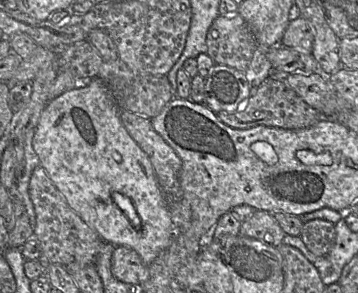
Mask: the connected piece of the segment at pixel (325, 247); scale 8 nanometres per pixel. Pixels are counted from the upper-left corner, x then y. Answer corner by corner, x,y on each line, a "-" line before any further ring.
320,218
312,219
304,223
300,237
314,255
324,256
336,242
335,224

